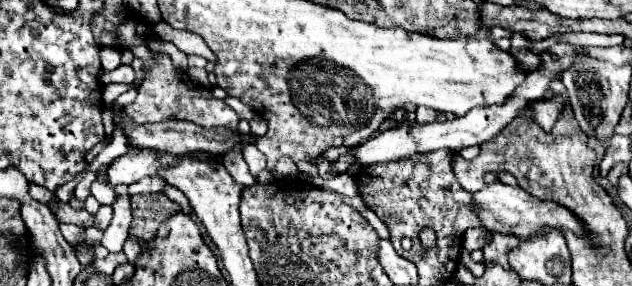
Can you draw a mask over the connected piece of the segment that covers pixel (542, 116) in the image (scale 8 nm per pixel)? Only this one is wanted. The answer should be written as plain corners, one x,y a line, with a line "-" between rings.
560,96
550,98
550,100
540,100
540,102
532,102
526,110
532,110
532,116
536,118
536,122
544,128
544,130
552,130
556,118
560,116
560,110
564,108
564,102

